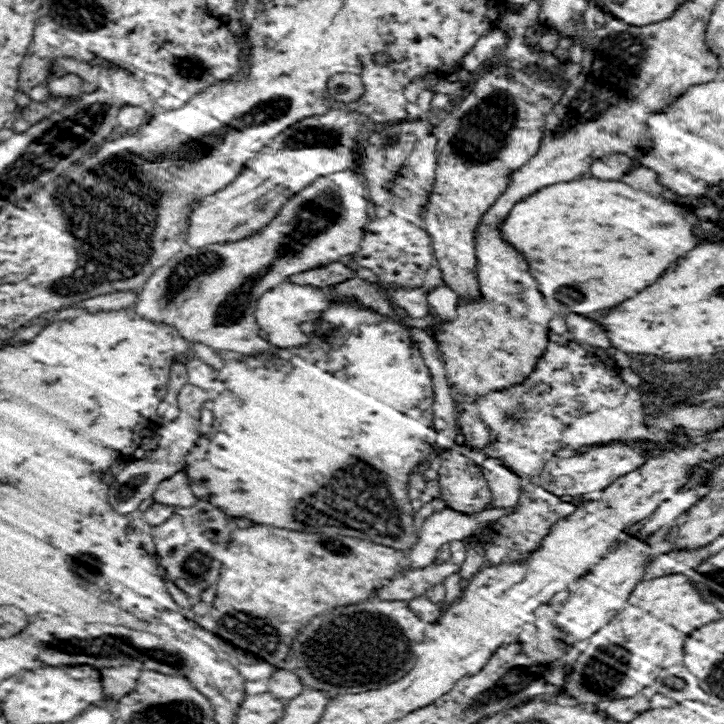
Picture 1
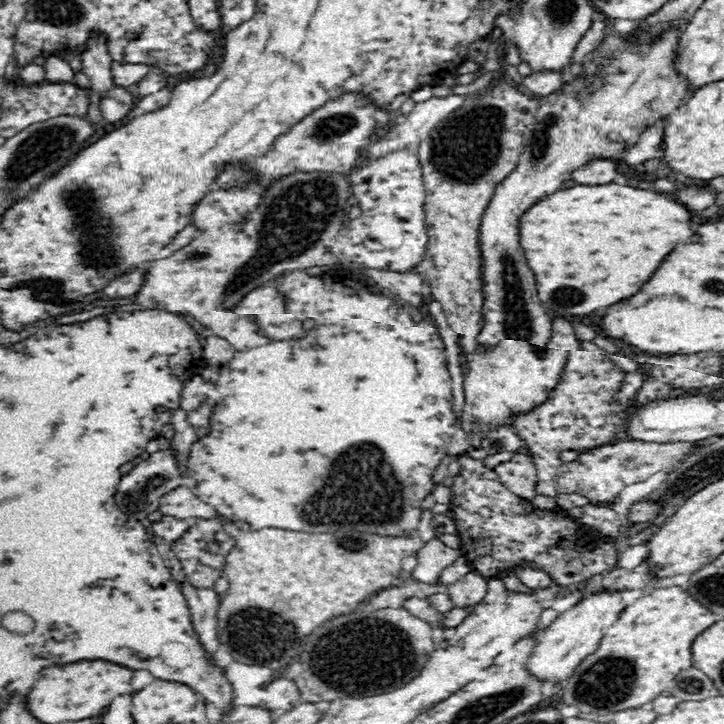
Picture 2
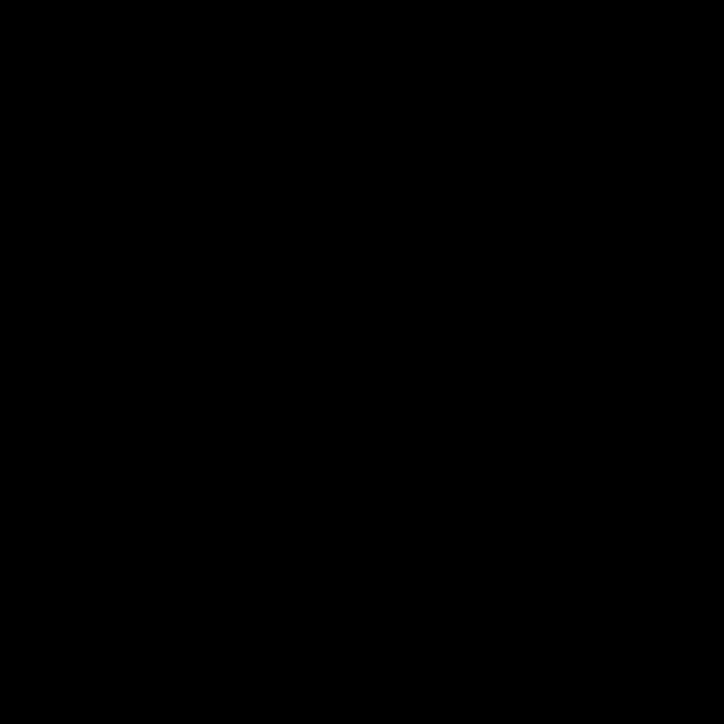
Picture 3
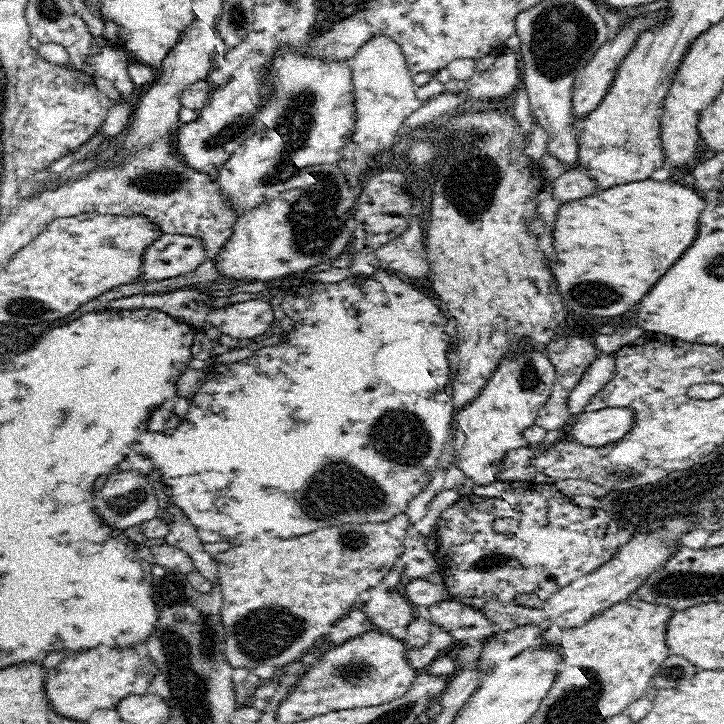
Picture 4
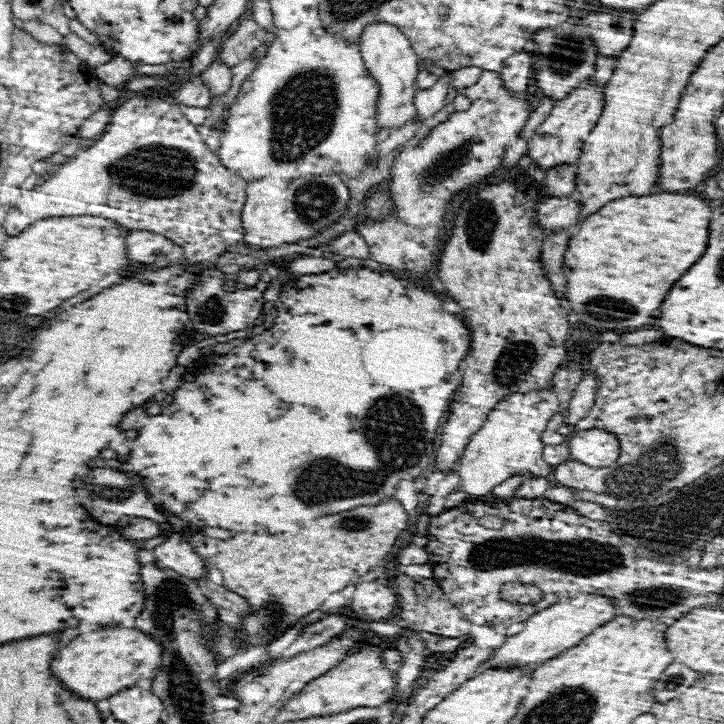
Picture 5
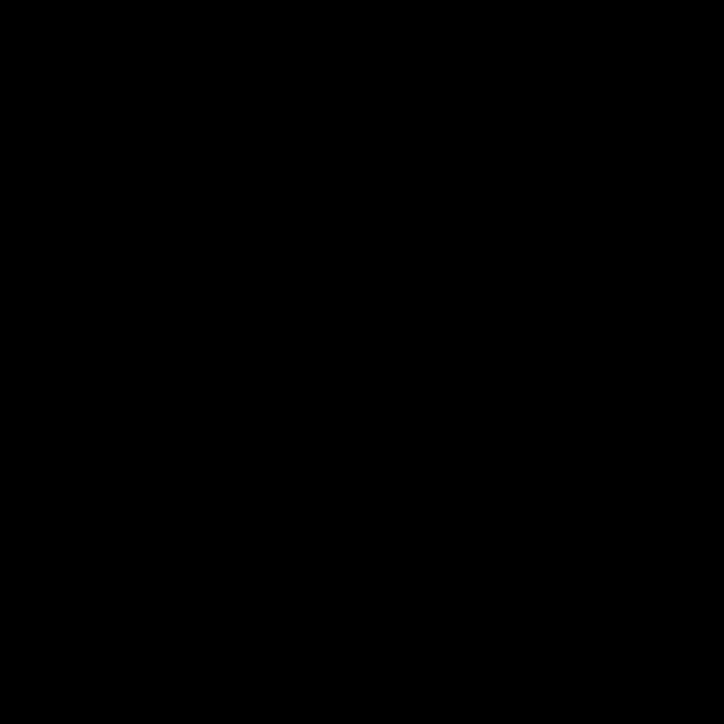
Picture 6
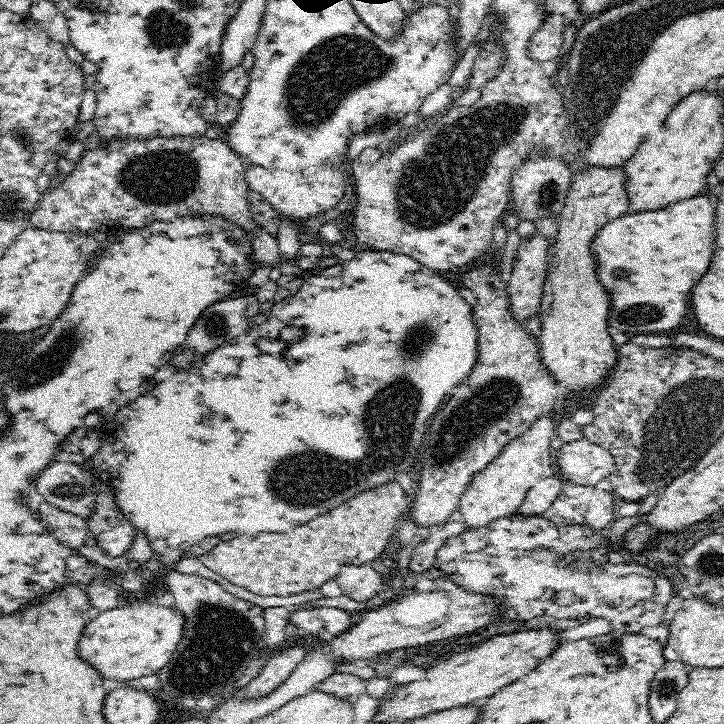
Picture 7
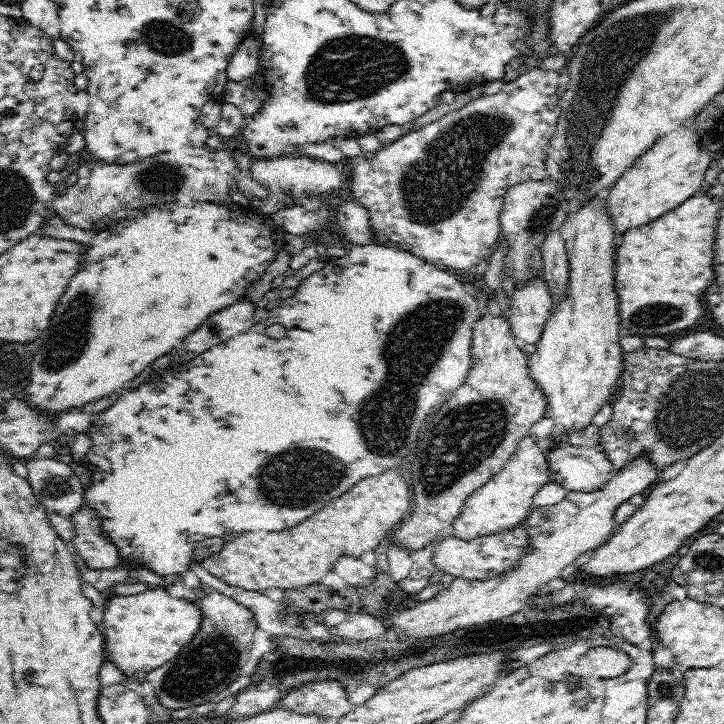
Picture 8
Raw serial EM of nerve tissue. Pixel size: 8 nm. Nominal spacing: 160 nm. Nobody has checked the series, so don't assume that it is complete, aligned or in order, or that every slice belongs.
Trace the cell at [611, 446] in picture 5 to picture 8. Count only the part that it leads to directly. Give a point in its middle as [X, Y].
[585, 470]

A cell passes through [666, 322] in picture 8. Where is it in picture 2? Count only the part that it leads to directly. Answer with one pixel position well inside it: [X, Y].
[591, 245]

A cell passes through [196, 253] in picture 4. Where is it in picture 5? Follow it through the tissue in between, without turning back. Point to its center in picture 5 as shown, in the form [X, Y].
[149, 249]

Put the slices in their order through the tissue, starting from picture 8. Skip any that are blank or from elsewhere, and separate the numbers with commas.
8, 7, 5, 4, 2, 1

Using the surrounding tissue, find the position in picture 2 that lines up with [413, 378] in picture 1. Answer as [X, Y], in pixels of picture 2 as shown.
[424, 380]

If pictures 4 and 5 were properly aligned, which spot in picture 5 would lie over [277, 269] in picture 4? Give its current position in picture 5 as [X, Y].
[272, 260]

